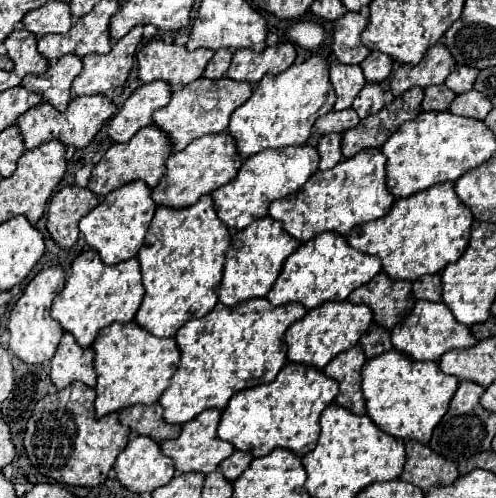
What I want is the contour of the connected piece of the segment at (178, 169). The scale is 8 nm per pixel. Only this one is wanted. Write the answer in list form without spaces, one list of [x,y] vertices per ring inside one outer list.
[[[216,133],[212,137],[200,137],[192,141],[186,149],[174,151],[166,161],[166,175],[152,189],[152,199],[156,205],[168,205],[174,209],[194,205],[202,195],[216,191],[218,187],[232,181],[242,165],[242,155],[238,153],[236,141],[230,133]]]

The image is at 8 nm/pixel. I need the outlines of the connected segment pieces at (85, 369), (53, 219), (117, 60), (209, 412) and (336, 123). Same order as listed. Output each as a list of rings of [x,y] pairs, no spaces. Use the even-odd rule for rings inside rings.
[[[64,333],[56,355],[50,361],[50,377],[58,389],[68,387],[74,381],[82,381],[88,387],[96,385],[96,373],[92,367],[94,351],[80,347],[72,333]]]
[[[66,185],[54,197],[48,205],[48,231],[52,239],[68,249],[78,241],[78,221],[84,217],[90,209],[100,203],[100,197],[92,193],[90,189],[80,189],[76,185]]]
[[[142,25],[134,27],[126,37],[114,41],[110,53],[82,57],[84,69],[72,83],[72,91],[76,95],[94,95],[122,85],[132,69],[140,41]]]
[[[206,409],[204,413],[200,413],[196,419],[184,423],[182,433],[178,439],[164,439],[160,443],[160,449],[164,455],[174,459],[174,465],[178,471],[186,473],[186,471],[200,471],[200,473],[210,473],[216,471],[220,461],[224,461],[226,457],[230,457],[234,453],[234,445],[226,443],[218,437],[216,427],[220,423],[222,411],[220,409]]]
[[[344,109],[344,111],[330,111],[328,115],[322,115],[320,121],[316,121],[316,129],[322,133],[322,135],[328,135],[328,133],[344,133],[348,129],[352,129],[354,125],[360,123],[360,117],[352,111],[352,109]]]

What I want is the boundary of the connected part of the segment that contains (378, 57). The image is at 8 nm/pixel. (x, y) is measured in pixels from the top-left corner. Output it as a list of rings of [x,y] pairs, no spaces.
[[[370,53],[362,63],[360,63],[360,67],[362,67],[362,71],[364,71],[364,77],[366,77],[366,81],[368,83],[380,83],[380,81],[384,81],[390,73],[392,73],[392,63],[394,63],[394,59],[392,57],[388,57],[388,55],[384,55],[384,53]]]

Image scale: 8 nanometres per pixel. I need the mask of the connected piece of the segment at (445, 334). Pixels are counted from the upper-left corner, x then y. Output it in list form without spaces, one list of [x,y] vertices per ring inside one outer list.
[[[416,301],[410,317],[396,329],[392,329],[392,345],[394,349],[414,357],[416,361],[438,361],[442,353],[450,349],[466,349],[476,345],[476,337],[472,337],[470,327],[460,325],[444,301]]]

